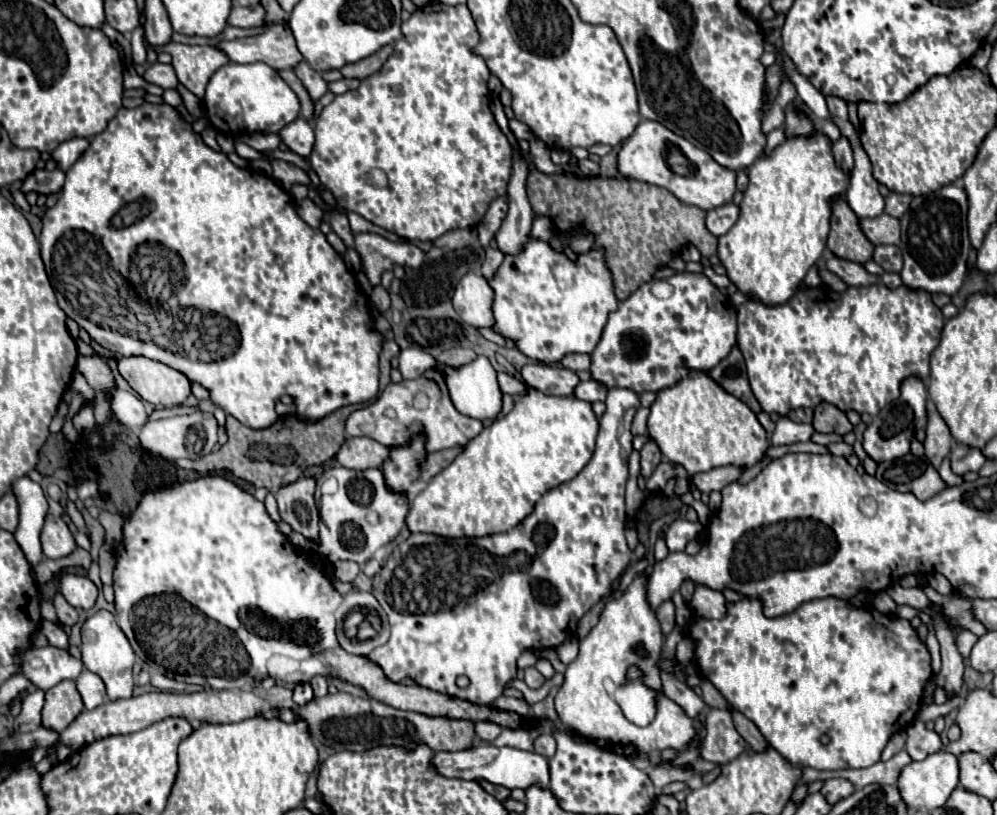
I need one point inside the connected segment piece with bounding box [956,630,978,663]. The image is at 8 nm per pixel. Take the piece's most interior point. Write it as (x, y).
(965, 640)

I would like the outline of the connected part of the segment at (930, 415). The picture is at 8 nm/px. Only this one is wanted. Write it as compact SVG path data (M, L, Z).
M931 402L927 408L927 436L923 444L925 444L925 456L935 464L935 468L939 468L941 460L949 454L953 444L949 426L945 424L945 420L939 416L939 412Z

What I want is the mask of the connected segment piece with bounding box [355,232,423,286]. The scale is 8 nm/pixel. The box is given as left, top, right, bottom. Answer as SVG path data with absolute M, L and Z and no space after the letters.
M371 232L355 234L355 250L361 258L361 270L369 278L371 286L379 286L381 274L385 270L393 270L393 266L419 268L423 262L423 250L415 244L391 242Z

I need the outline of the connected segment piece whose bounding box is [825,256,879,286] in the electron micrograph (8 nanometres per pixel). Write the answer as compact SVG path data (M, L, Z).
M837 256L825 260L825 266L829 272L837 274L847 286L867 286L867 284L873 284L879 280L877 276L869 274L861 264L855 264L855 262L837 258Z

